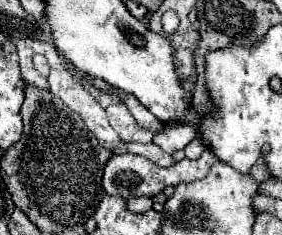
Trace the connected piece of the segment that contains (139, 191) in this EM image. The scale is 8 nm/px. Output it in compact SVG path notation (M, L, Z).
M205 150L199 160L183 158L181 162L175 162L169 168L157 166L157 164L149 162L145 156L113 154L109 158L109 162L105 164L103 188L105 188L107 194L121 196L121 198L129 198L129 196L157 196L159 192L163 192L165 186L177 186L179 182L191 182L191 180L199 180L199 178L207 176L207 168L211 168L211 164L215 164L215 162L217 160L215 160L213 152L209 152L209 150Z

